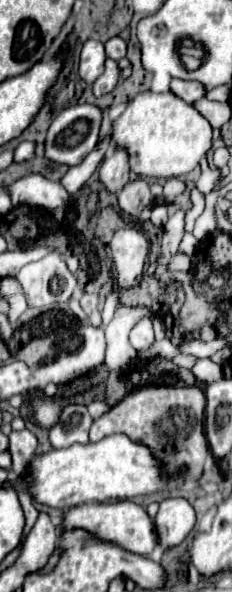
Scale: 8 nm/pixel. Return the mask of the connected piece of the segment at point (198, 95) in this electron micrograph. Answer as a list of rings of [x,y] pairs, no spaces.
[[[172,79],[170,89],[172,89],[172,93],[176,93],[178,97],[182,97],[188,103],[202,99],[208,93],[200,81],[184,81],[184,79]]]

